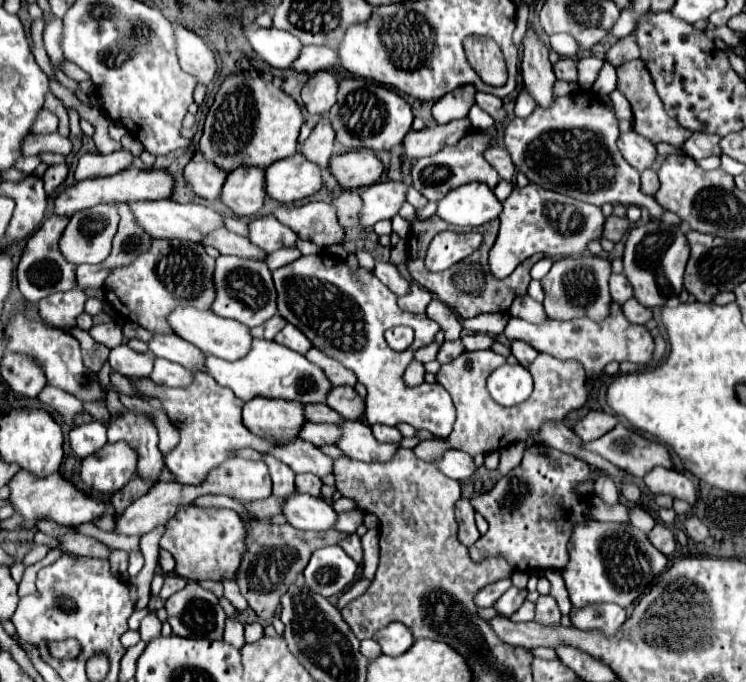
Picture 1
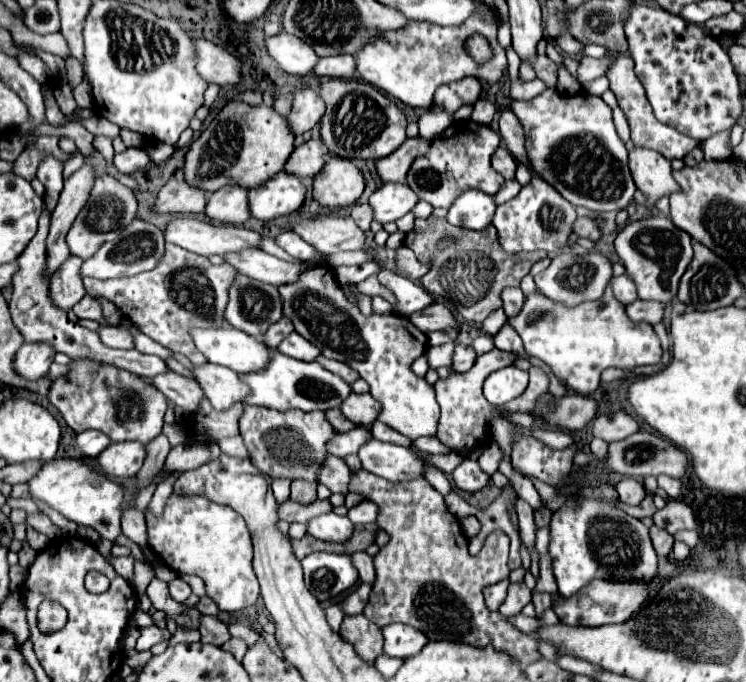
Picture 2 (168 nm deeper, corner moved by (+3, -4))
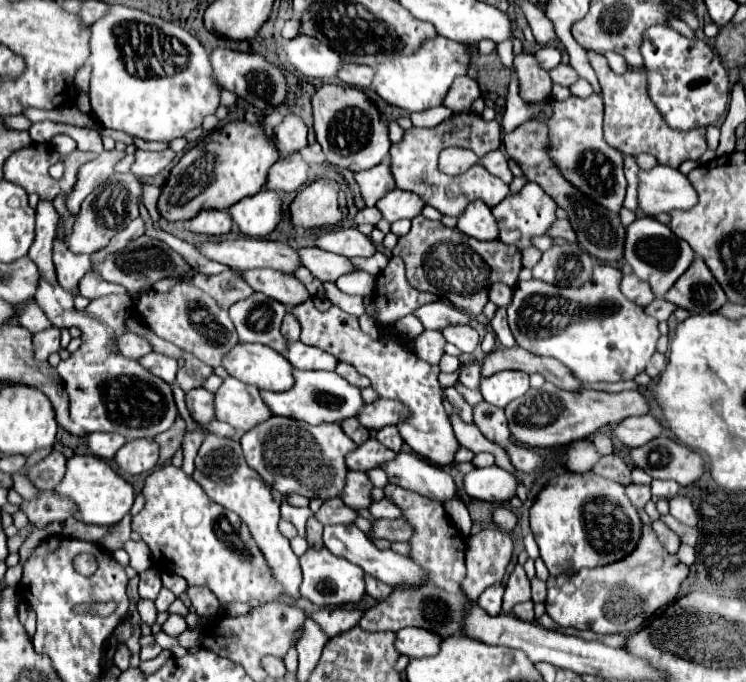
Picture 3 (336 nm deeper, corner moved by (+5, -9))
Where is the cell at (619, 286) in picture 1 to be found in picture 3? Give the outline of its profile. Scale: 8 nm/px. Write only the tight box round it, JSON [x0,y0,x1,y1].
[620,275,654,305]

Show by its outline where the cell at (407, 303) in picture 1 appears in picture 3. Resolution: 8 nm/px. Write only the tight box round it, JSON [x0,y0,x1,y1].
[440,325,480,353]

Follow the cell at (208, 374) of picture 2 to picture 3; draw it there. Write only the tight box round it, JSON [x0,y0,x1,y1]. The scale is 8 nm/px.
[214,377,272,435]

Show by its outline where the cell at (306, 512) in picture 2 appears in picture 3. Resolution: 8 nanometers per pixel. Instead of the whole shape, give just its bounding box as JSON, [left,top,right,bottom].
[314,499,356,525]

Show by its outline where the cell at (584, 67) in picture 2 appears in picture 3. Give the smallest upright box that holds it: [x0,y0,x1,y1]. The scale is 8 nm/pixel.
[550,63,578,87]

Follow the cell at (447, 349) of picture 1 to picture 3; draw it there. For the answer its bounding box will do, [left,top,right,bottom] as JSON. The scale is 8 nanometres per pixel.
[458,359,480,389]

